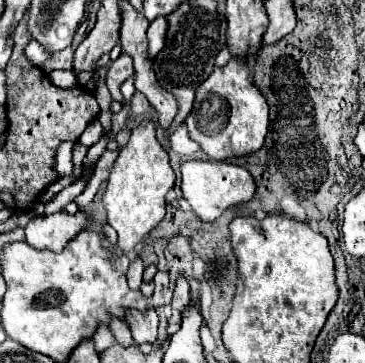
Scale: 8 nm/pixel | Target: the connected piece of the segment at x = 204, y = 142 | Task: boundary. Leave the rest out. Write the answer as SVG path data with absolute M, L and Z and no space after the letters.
M233 56L225 66L217 66L211 76L197 88L193 110L189 112L185 124L189 136L201 146L201 150L213 160L227 160L237 156L247 156L263 146L269 128L269 106L259 86L251 80L251 70L247 60Z

